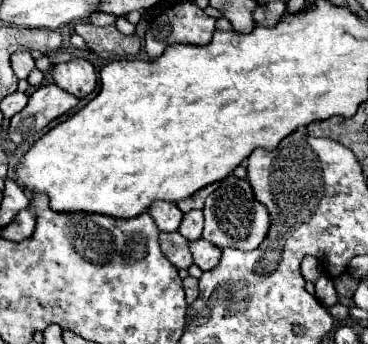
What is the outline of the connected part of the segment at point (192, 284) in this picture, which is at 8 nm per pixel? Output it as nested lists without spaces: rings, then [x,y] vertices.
[[[188,276],[184,280],[184,290],[186,290],[186,302],[192,304],[198,298],[198,280],[192,278],[192,276]]]

